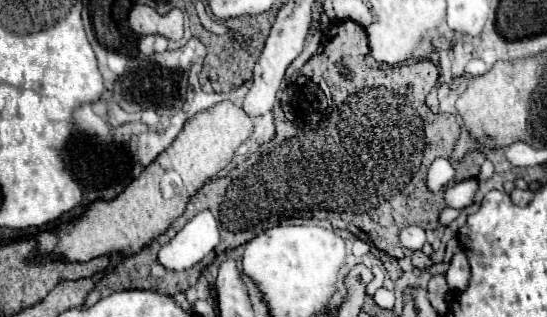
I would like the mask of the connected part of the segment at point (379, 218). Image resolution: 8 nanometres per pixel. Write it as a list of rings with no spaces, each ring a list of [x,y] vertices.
[[[336,21],[336,25],[328,27],[322,35],[322,43],[318,47],[318,53],[314,57],[310,57],[304,67],[298,71],[298,77],[282,91],[282,99],[278,101],[278,107],[282,109],[282,115],[284,119],[276,121],[276,139],[268,143],[268,153],[262,155],[262,153],[256,153],[252,155],[252,167],[248,169],[248,165],[238,165],[236,169],[232,169],[226,177],[220,177],[216,181],[208,181],[194,197],[192,197],[192,203],[188,205],[188,211],[184,213],[184,217],[188,219],[192,215],[192,211],[198,211],[198,209],[210,209],[214,213],[218,213],[218,219],[220,219],[220,235],[222,235],[222,241],[220,241],[220,249],[222,251],[228,251],[228,249],[236,249],[238,245],[244,245],[248,241],[252,241],[256,235],[260,235],[262,231],[278,225],[282,219],[292,219],[292,217],[302,217],[302,219],[330,219],[330,223],[338,229],[346,229],[350,233],[354,233],[356,237],[364,239],[366,243],[370,245],[376,245],[376,249],[382,249],[386,251],[388,255],[396,257],[396,259],[402,259],[404,257],[404,251],[402,251],[402,245],[398,241],[398,233],[402,227],[406,225],[412,225],[412,223],[430,223],[430,217],[434,215],[434,211],[440,213],[440,209],[444,207],[442,203],[442,197],[438,195],[436,197],[436,203],[430,205],[430,209],[424,209],[418,211],[418,209],[410,209],[410,215],[408,215],[408,203],[406,203],[406,187],[408,187],[408,177],[410,177],[410,185],[412,187],[418,187],[418,185],[424,185],[424,173],[428,171],[428,167],[432,165],[432,161],[436,157],[444,157],[444,159],[450,159],[452,151],[454,151],[454,145],[458,141],[458,135],[460,135],[460,125],[456,121],[454,115],[450,113],[444,113],[444,115],[434,115],[426,105],[424,105],[424,97],[430,93],[430,89],[436,85],[436,79],[438,79],[438,71],[436,71],[436,65],[432,61],[416,61],[416,63],[410,63],[410,65],[400,65],[400,67],[384,67],[384,69],[370,69],[366,63],[364,63],[364,57],[368,53],[368,39],[366,39],[366,31],[364,27],[360,27],[358,23],[354,21]]]

